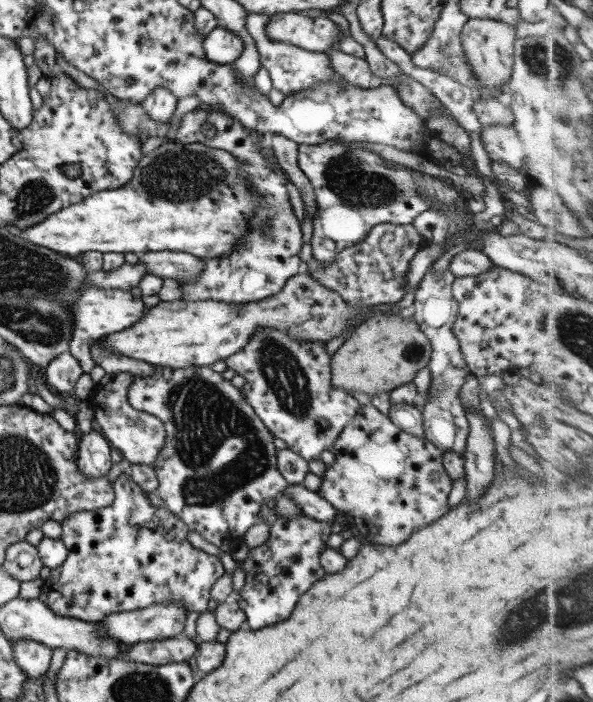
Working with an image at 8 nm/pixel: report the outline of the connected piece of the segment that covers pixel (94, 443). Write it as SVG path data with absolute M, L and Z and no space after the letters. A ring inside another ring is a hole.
M93 430L84 434L79 442L76 467L86 478L102 478L111 469L111 446L104 436Z

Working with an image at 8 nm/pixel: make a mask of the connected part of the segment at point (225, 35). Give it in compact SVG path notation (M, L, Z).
M217 26L204 37L202 48L210 61L232 65L242 55L244 42L234 32Z

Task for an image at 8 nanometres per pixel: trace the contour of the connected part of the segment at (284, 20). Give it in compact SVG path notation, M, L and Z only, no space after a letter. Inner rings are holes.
M302 11L270 15L264 30L270 40L288 42L318 54L326 52L340 33L339 27L325 14L311 18L302 14Z

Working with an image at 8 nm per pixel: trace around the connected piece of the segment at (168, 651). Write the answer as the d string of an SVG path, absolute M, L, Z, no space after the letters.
M181 634L174 638L128 645L120 651L120 659L164 665L187 662L196 652L198 644L195 638Z

